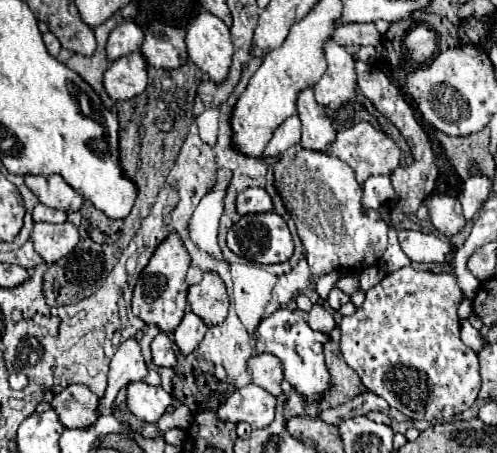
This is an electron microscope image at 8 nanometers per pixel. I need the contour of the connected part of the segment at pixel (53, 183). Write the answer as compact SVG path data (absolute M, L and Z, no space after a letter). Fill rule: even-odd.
M27 174L25 176L27 188L39 198L39 202L57 208L57 210L79 210L83 198L75 194L75 190L59 176L41 176L41 174Z

